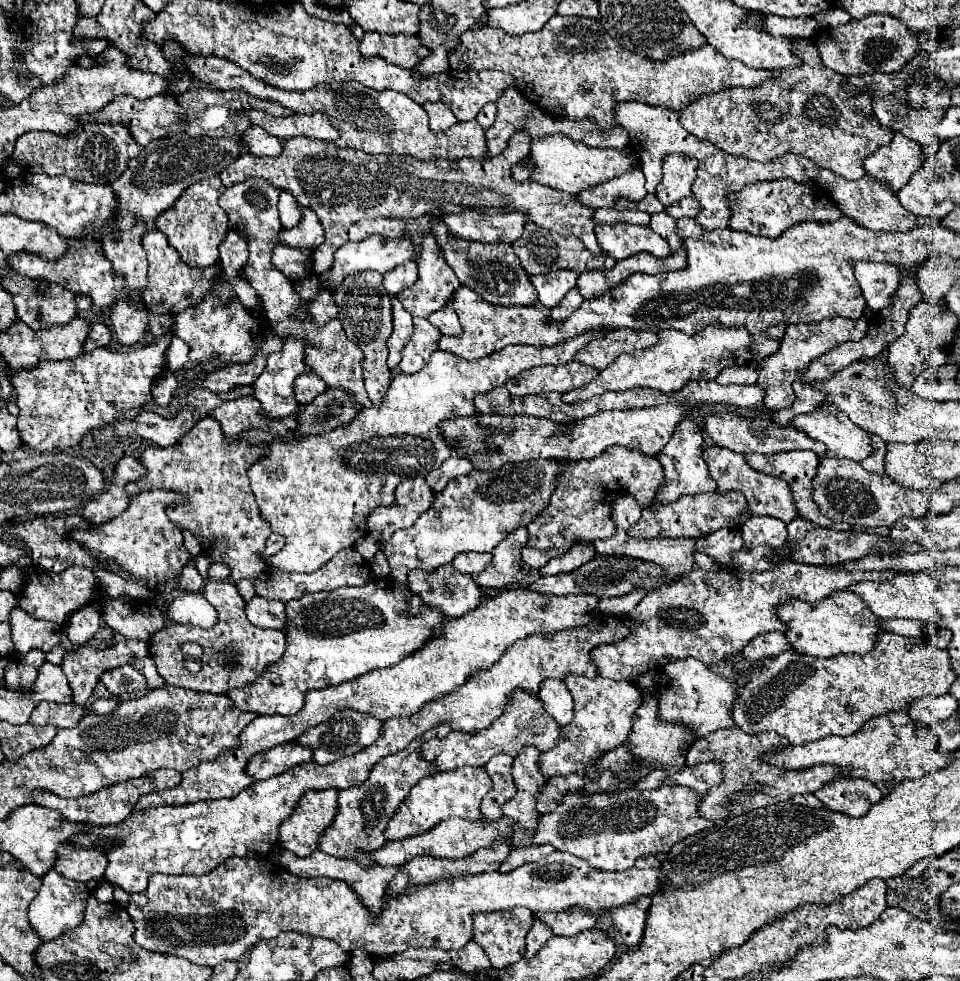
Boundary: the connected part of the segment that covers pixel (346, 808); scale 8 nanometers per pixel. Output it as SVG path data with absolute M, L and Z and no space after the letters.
M442 723L438 725L434 731L426 731L424 735L420 735L418 739L414 739L408 747L400 749L394 755L388 755L384 759L380 759L372 771L370 777L366 779L366 783L360 783L352 789L342 789L338 791L338 801L340 801L340 811L334 819L334 823L324 831L322 839L320 839L320 851L332 855L332 857L340 857L340 859L354 859L356 863L360 863L364 869L374 865L374 859L368 857L372 851L380 849L386 839L384 839L384 827L388 825L388 821L392 819L392 815L396 813L398 805L408 797L410 789L424 777L434 775L434 767L430 763L426 763L424 759L420 759L418 751L420 745L432 737L446 737L450 733L450 725Z

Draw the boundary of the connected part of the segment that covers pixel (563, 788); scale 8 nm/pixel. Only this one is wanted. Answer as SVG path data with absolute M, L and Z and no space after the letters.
M568 775L568 777L552 777L546 781L544 791L538 797L538 813L550 813L558 807L558 803L568 793L576 793L584 789L584 779L580 775Z

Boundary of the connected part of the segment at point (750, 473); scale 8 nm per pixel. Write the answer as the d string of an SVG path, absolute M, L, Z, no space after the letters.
M714 445L714 447L704 449L704 451L702 451L702 457L704 457L706 465L708 465L708 471L710 471L712 479L718 483L718 489L716 489L718 493L740 491L740 493L748 499L748 505L752 507L752 509L750 509L752 513L770 515L770 517L782 519L784 523L790 523L792 519L798 517L798 511L796 511L796 507L794 507L794 497L792 497L792 493L790 493L788 483L784 483L782 479L776 479L776 477L772 477L772 475L764 475L764 473L754 471L752 467L748 467L744 455Z

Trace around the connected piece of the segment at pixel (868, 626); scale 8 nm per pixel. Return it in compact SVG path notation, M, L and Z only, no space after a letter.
M838 591L818 605L802 603L800 599L790 599L778 611L778 617L788 625L786 637L792 649L814 657L834 657L840 653L870 653L876 645L880 629L880 617L872 615L864 601L848 591Z

